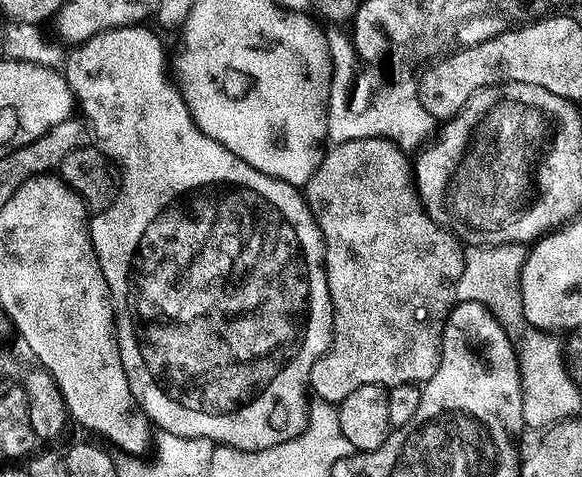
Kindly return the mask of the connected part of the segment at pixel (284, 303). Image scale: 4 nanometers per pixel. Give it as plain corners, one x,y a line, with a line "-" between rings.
146,25
112,27
77,44
71,51
74,52
67,54
64,59
64,80
74,92
77,106
83,111
81,114
88,120
98,150
111,164
119,163
122,166
122,195
115,194
106,208
89,220
88,226
90,244
94,246
94,256
98,259
106,287
114,287
108,298
116,348
135,404
141,414
167,436
208,438
215,445
235,447
241,451
268,449
296,437
306,428
310,370
330,347
330,336
334,333
334,310
330,290
325,283
322,234
310,212
310,206
306,204
305,194
290,183
284,183
276,177
266,177
260,173
260,169
252,169
240,161
240,157
224,149
224,145
212,141
212,137
208,137
194,124
182,100
182,92
164,79
162,43

